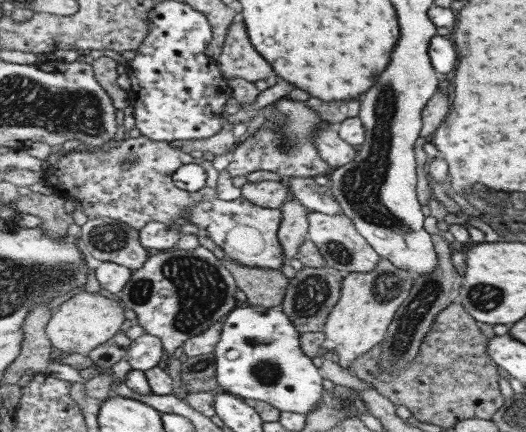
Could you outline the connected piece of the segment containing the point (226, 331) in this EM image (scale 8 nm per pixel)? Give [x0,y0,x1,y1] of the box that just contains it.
[211,305,323,415]

